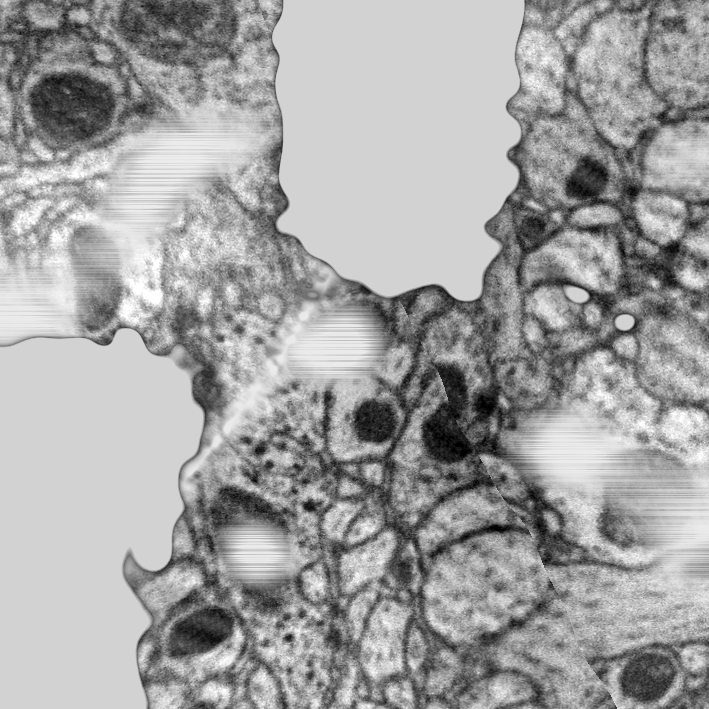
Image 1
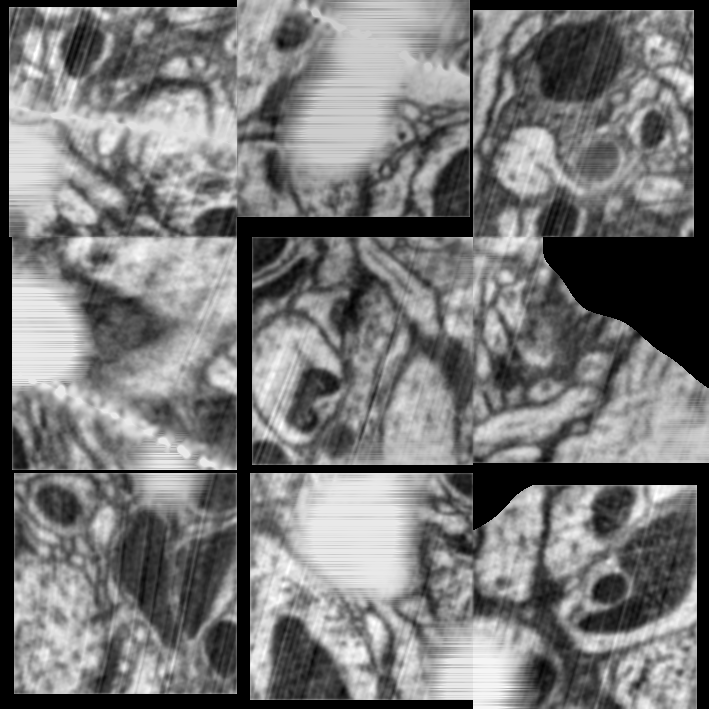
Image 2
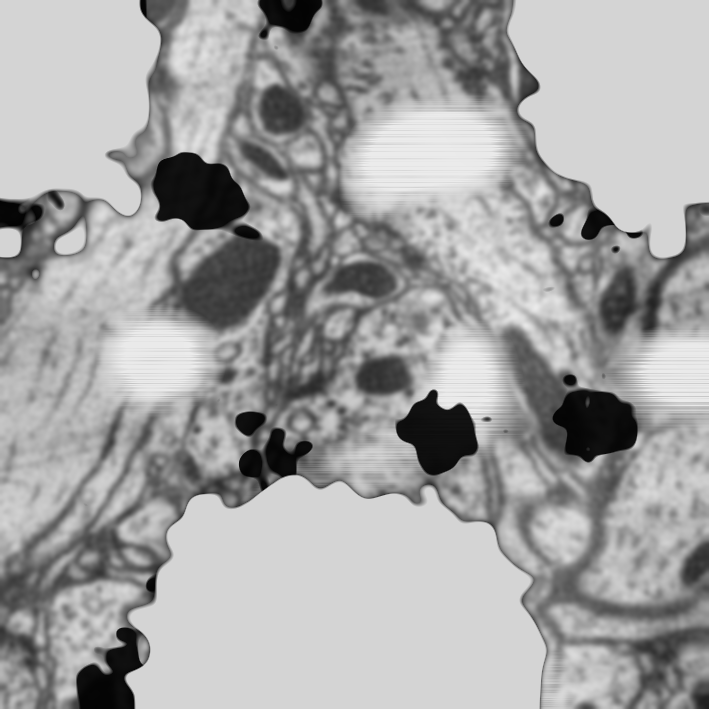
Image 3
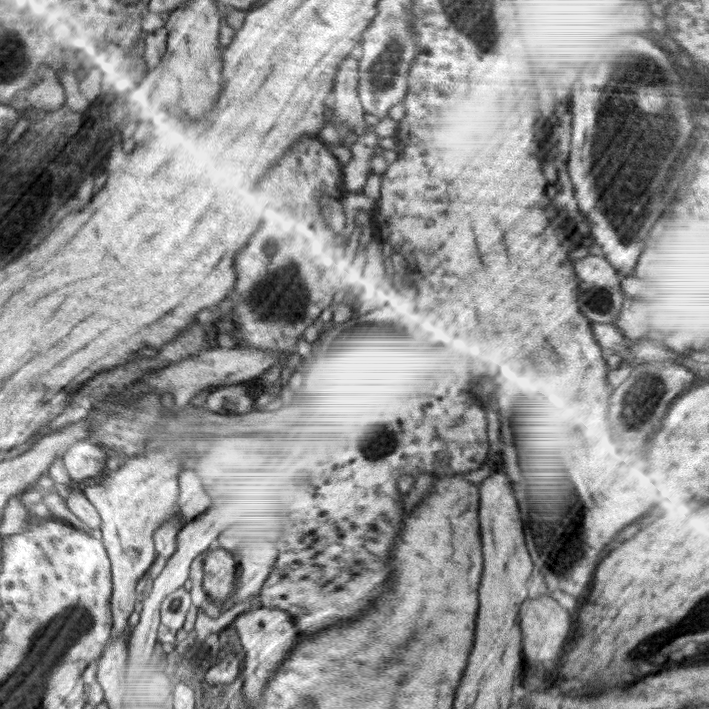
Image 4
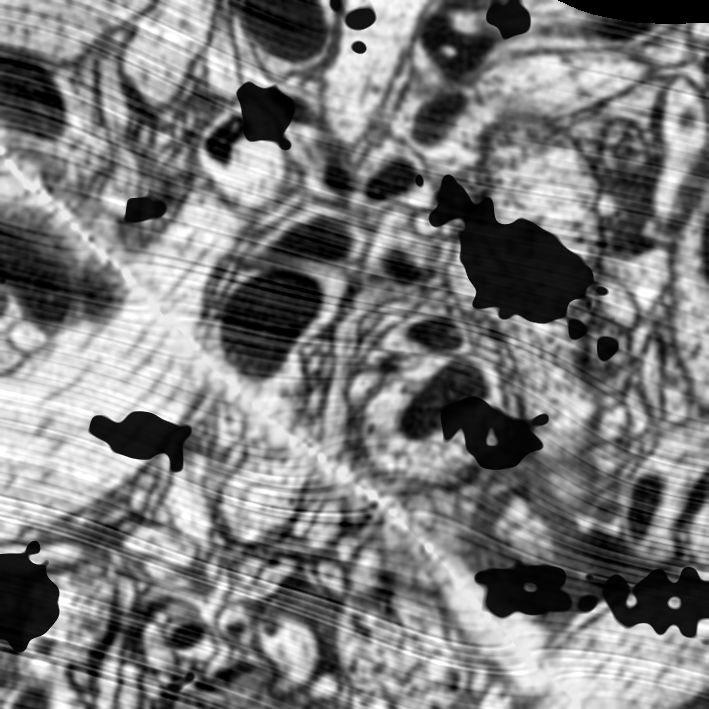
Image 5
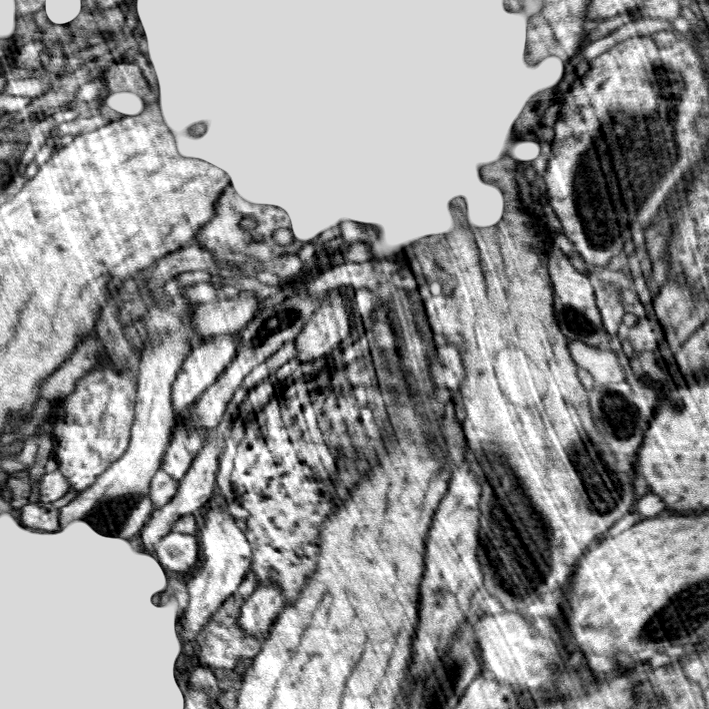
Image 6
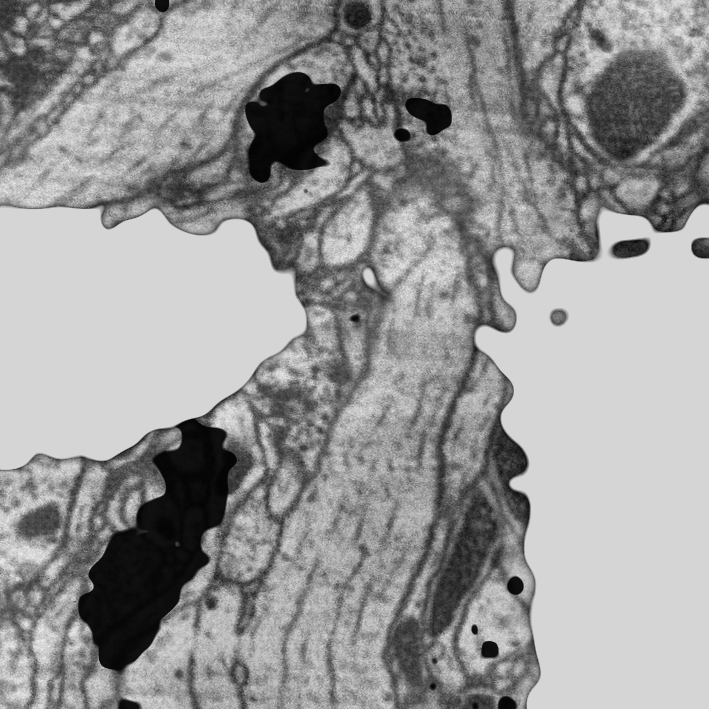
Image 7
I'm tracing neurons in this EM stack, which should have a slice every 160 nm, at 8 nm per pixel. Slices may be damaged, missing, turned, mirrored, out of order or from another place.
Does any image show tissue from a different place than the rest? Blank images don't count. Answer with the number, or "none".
1

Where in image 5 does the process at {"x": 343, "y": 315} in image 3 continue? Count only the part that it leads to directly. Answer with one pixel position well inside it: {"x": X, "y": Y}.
{"x": 362, "y": 384}

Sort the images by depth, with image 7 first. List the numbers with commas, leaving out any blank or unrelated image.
7, 6, 4, 3, 5, 2

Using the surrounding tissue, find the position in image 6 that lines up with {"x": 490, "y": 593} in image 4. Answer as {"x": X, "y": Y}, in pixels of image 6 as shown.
{"x": 431, "y": 599}

